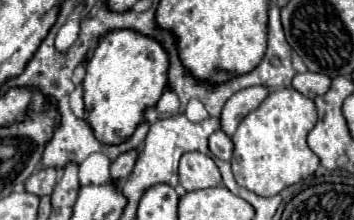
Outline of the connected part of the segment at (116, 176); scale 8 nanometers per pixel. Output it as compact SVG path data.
M135 150L121 154L121 156L111 164L111 182L119 184L121 180L125 180L125 178L131 174L131 170L133 170L135 158L137 158L137 152L135 152Z

